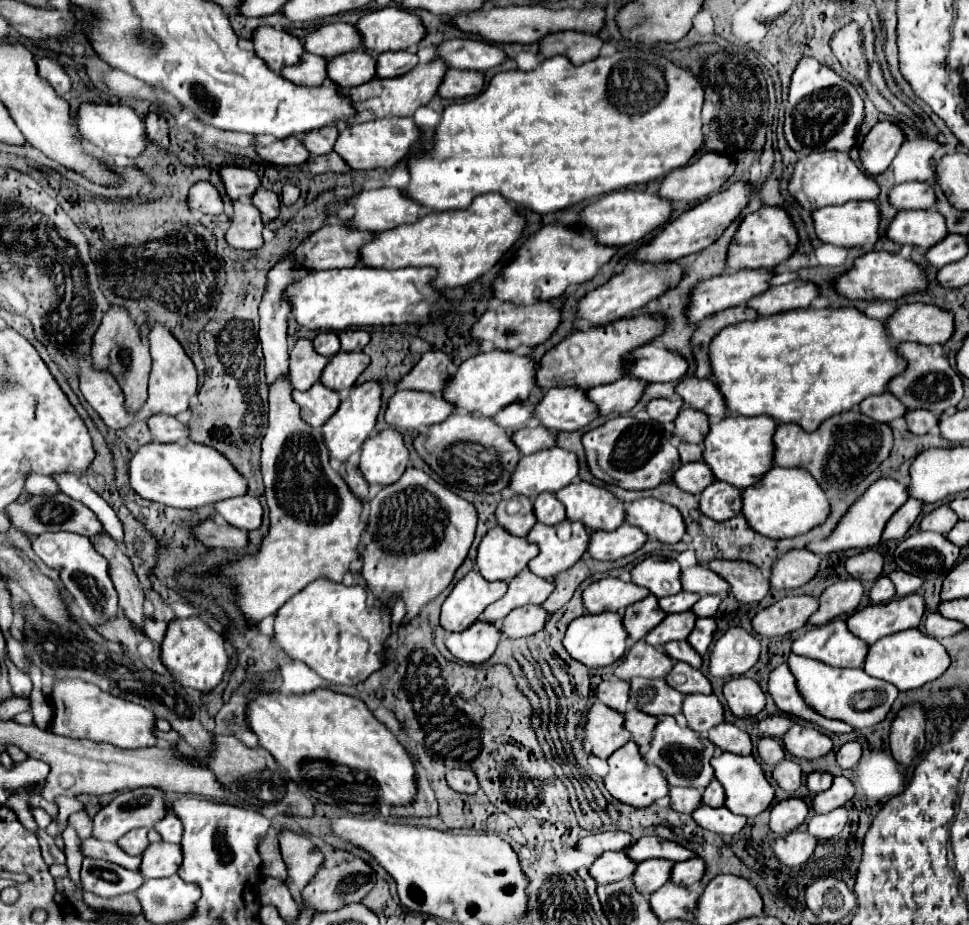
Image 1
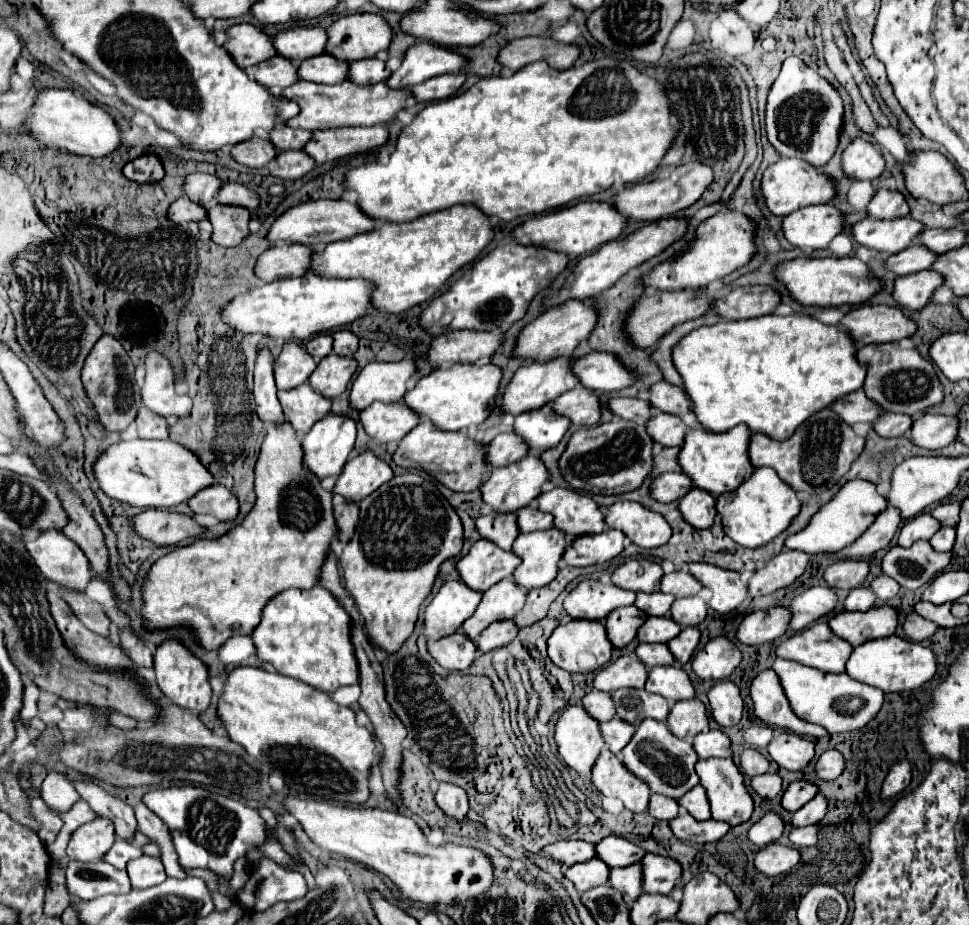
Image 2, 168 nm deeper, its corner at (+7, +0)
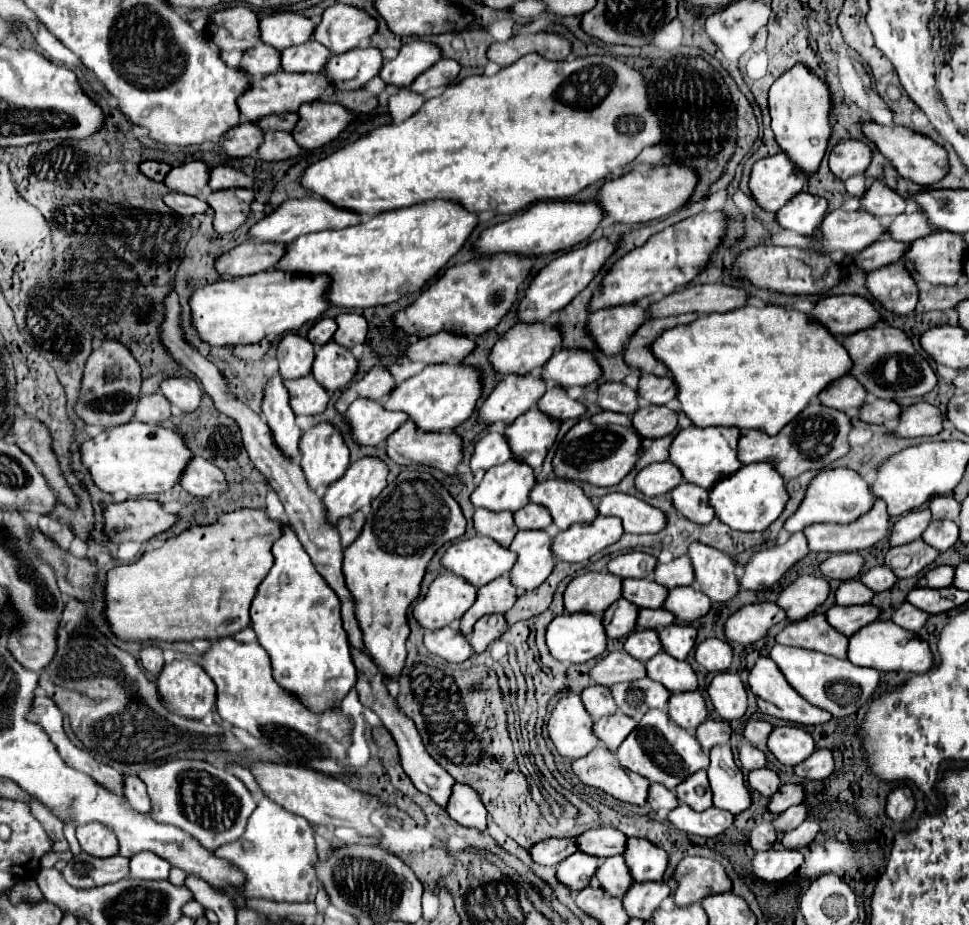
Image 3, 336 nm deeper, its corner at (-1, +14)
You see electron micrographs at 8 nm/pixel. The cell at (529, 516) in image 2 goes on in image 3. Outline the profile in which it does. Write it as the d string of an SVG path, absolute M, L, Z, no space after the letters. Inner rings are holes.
M529 502L525 508L515 512L513 520L519 530L545 530L551 526L549 512L545 508L539 508L533 502Z

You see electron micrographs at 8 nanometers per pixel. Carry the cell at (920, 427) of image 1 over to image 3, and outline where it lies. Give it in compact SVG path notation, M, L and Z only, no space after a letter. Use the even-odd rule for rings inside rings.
M875 400L873 404L863 404L859 410L859 420L879 426L891 426L897 422L897 414L901 408L893 400Z

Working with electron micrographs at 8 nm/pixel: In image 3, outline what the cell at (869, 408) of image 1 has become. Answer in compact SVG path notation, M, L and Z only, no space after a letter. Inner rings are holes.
M841 376L837 380L833 380L821 394L819 394L819 402L823 406L835 408L835 410L851 410L851 408L859 408L865 402L865 388L849 376Z

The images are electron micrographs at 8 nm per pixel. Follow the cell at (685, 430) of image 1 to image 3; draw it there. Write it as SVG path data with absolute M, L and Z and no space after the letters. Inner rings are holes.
M643 402L633 414L633 426L641 438L661 438L675 430L677 412L669 410L667 406L653 406Z

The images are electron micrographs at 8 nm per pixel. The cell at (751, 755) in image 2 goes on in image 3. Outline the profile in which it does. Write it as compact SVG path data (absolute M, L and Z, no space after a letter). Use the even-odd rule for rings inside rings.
M743 744L739 748L739 762L743 764L745 770L757 770L765 766L765 754L761 750L757 750L755 746Z

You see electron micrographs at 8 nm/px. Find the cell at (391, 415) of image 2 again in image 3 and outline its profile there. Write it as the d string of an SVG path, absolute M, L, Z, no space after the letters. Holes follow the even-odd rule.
M365 400L353 402L343 418L351 428L353 442L359 446L377 446L407 420L403 414L385 410L379 402Z

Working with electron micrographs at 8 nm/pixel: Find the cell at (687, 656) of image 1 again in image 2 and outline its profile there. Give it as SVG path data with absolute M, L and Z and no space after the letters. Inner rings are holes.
M639 644L635 654L639 656L641 662L645 662L647 668L655 666L673 666L675 658L669 652L667 644Z

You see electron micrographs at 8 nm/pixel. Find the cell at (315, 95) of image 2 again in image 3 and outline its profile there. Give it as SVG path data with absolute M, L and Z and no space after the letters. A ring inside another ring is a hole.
M275 72L265 76L263 80L251 80L249 88L245 94L237 98L237 106L241 110L241 116L245 120L257 120L267 114L281 114L285 110L297 110L305 102L317 100L325 92L325 78L321 74L285 74L285 72Z

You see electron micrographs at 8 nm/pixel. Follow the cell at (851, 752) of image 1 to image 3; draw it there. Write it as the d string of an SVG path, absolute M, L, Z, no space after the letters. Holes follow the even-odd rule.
M815 750L807 760L803 760L801 764L797 764L793 770L799 778L807 778L807 780L823 780L833 772L833 754L831 750Z

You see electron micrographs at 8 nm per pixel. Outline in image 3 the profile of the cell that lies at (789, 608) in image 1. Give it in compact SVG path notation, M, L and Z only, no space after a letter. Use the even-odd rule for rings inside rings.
M775 602L747 604L725 620L725 636L729 642L755 644L781 620L785 620L785 612Z

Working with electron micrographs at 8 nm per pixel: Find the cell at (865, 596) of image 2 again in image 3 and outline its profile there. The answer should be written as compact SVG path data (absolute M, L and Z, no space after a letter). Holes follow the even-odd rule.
M857 578L841 582L841 586L833 594L835 594L835 604L839 604L839 606L867 604L873 598L873 592L867 586L861 586L861 582Z

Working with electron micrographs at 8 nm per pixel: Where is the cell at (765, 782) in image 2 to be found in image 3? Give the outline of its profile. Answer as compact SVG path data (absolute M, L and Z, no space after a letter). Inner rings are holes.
M769 768L753 770L749 774L749 786L761 796L773 796L779 790L779 776Z

